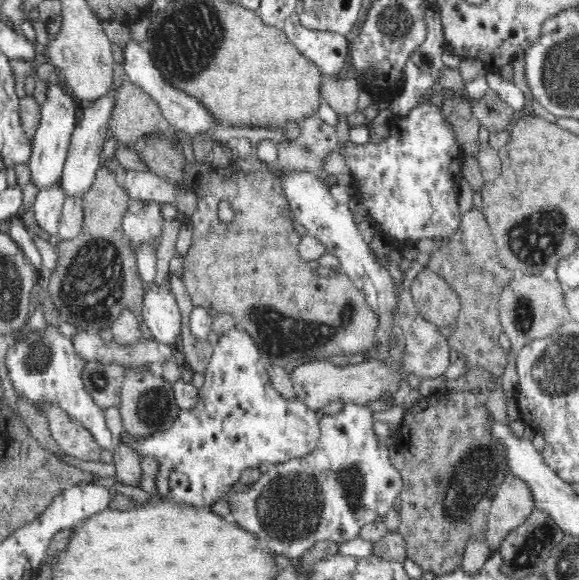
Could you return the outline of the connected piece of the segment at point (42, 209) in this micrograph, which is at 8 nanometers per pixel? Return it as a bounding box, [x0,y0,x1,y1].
[33,182,65,238]

